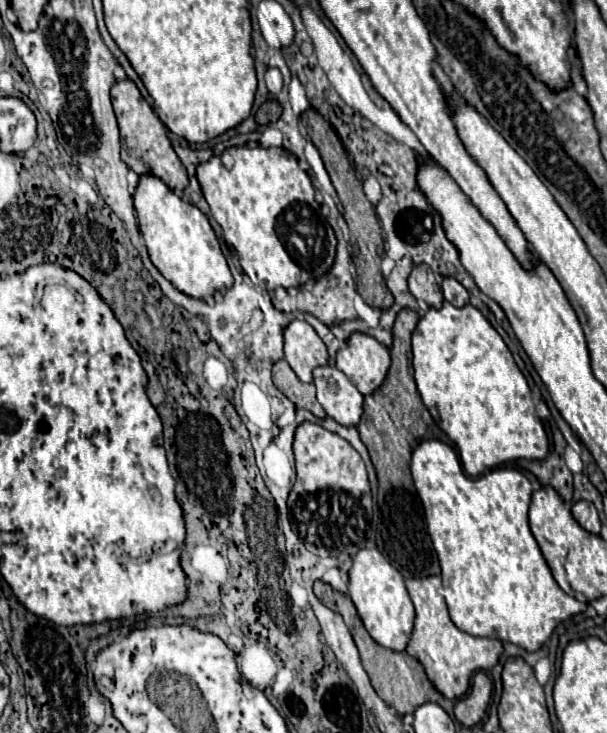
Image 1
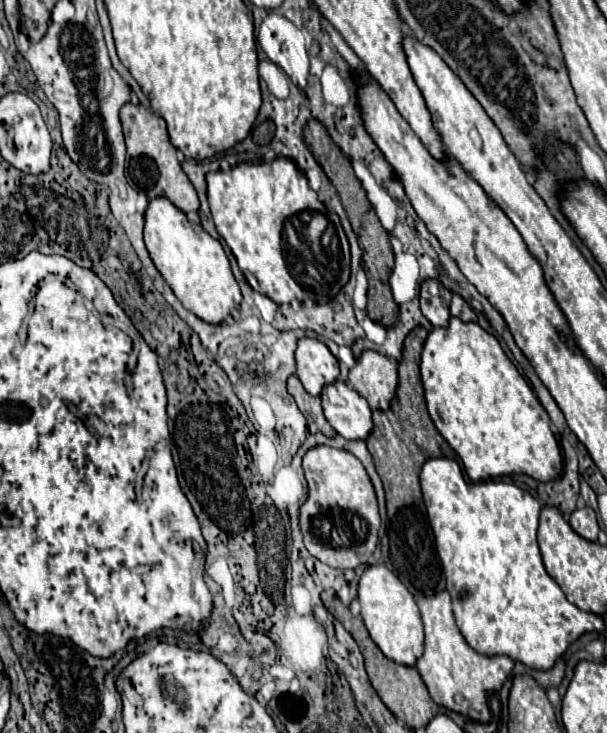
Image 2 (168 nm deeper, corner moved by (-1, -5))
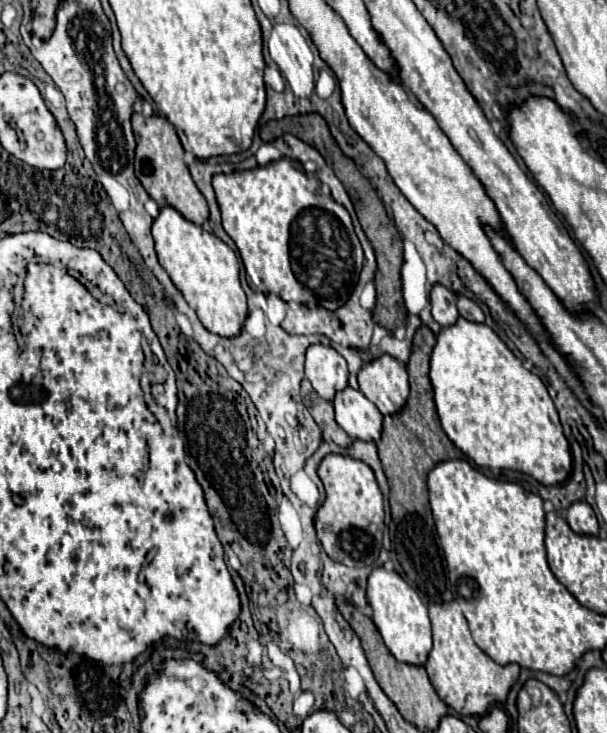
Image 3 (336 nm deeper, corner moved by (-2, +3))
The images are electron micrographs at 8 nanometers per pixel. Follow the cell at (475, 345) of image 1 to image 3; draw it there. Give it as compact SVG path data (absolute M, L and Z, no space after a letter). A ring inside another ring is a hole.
M458 318L456 324L446 326L446 328L440 328L440 332L436 336L436 344L434 344L432 356L430 356L430 382L432 382L432 388L434 388L434 402L436 402L438 418L440 418L440 424L444 428L444 432L454 442L454 446L458 446L466 454L466 457L474 462L478 468L518 470L518 472L530 474L532 478L536 478L540 484L546 484L546 486L548 484L564 482L570 476L570 470L572 470L570 446L568 446L568 440L564 438L564 432L562 432L562 426L560 426L560 420L558 420L558 412L556 412L556 408L552 404L552 398L550 398L546 386L542 384L542 380L536 374L532 374L530 370L524 368L524 364L512 354L512 350L500 340L500 336L490 326L478 324L478 322L470 322L466 318Z

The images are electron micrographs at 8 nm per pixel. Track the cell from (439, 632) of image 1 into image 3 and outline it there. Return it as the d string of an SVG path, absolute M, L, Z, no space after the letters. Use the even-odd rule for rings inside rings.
M456 600L444 604L430 604L428 614L432 620L434 646L428 654L424 668L434 690L458 714L484 716L492 704L506 700L508 690L518 678L520 666L518 664L500 666L474 644L466 618L462 616L462 610Z

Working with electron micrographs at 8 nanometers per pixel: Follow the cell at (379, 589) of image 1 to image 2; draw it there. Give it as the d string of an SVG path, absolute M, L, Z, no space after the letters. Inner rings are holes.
M383 564L369 566L359 580L359 604L369 636L379 650L395 664L415 666L417 658L423 654L423 622L415 598L403 582Z

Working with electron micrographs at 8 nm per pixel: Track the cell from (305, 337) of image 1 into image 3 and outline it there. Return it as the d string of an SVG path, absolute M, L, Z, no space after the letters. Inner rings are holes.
M324 344L308 346L304 372L312 388L328 402L332 402L338 390L348 386L346 360L332 346Z

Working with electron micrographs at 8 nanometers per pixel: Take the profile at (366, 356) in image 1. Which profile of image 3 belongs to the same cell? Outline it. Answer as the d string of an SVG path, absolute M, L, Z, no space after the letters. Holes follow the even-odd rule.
M390 354L366 362L358 372L358 384L360 392L374 402L382 414L398 412L408 398L406 366Z

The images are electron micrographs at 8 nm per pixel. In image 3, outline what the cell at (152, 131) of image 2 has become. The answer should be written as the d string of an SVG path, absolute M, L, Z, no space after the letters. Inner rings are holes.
M132 114L132 128L136 136L136 152L134 152L134 174L150 194L150 198L158 206L172 206L184 218L194 224L202 224L208 220L208 204L202 192L196 188L188 166L184 164L184 148L176 136L174 126L164 118L152 114L146 118L144 114Z

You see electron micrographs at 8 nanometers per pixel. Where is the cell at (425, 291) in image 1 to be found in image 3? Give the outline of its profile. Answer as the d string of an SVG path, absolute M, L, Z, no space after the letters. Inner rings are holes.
M434 284L432 292L430 292L430 304L432 304L432 316L440 326L450 326L456 322L458 318L458 310L456 310L456 294L452 290L448 290L442 284Z

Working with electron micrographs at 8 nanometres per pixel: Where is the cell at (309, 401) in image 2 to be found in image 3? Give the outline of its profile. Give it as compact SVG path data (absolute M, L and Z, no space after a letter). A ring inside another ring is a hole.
M302 380L302 402L304 406L310 410L312 418L316 420L316 424L322 428L322 432L332 440L336 442L338 446L350 446L352 444L352 438L336 424L334 420L334 408L330 402L326 402L324 398L320 398L314 388L310 386L308 380Z

